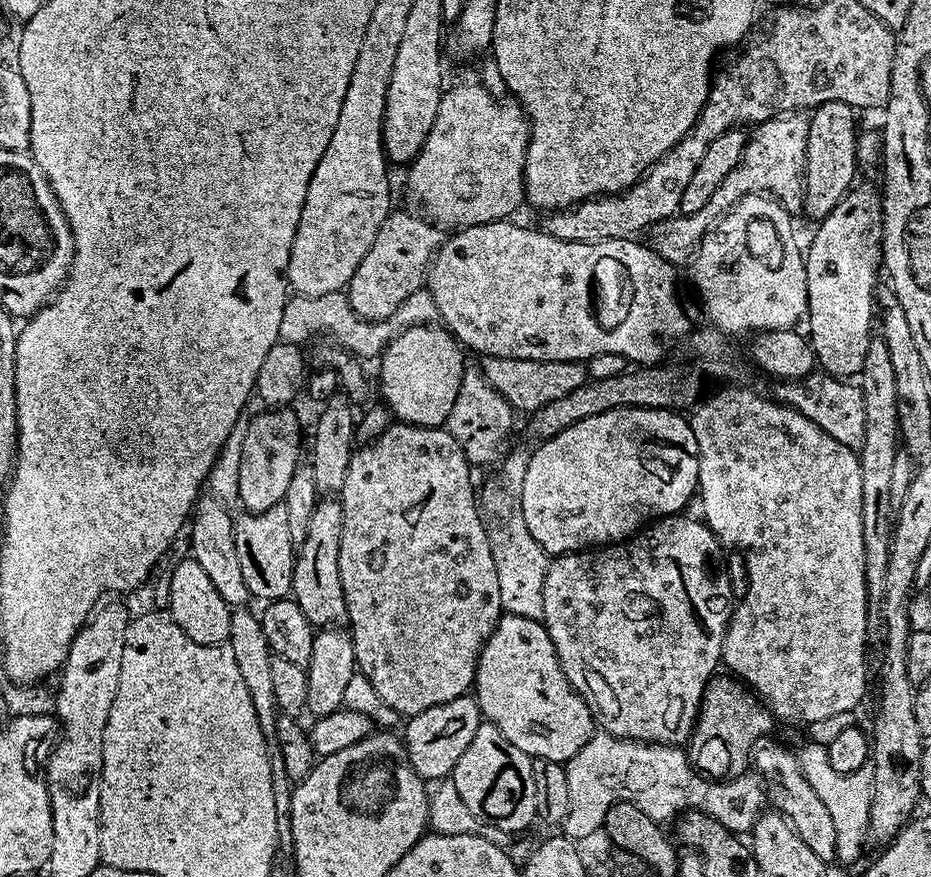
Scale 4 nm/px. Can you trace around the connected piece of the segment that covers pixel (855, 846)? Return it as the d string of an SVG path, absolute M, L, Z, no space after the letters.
M823 743L808 744L799 749L800 765L806 774L806 782L814 786L818 798L826 802L830 815L834 817L834 830L838 830L838 846L836 847L836 860L856 860L864 848L864 836L869 835L868 811L872 797L872 774L867 767L858 769L845 776L837 774L830 766L828 749Z

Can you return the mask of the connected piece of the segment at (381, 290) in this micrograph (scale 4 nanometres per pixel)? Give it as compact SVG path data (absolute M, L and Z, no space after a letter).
M389 212L386 222L382 222L378 230L378 238L374 238L374 246L366 250L366 258L362 258L358 270L354 270L350 278L346 295L354 314L363 320L390 320L410 294L425 287L428 268L440 249L442 235L431 219L416 212Z

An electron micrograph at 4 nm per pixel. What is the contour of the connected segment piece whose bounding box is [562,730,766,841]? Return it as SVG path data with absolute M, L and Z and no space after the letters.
M603 730L593 731L586 746L582 746L578 754L574 754L566 761L566 771L570 806L568 816L562 822L562 832L563 835L575 841L582 839L586 834L603 829L607 811L612 804L619 801L633 803L638 810L642 810L649 818L657 822L668 819L671 821L685 809L705 812L707 816L713 816L719 824L737 834L751 833L757 816L761 815L766 808L766 788L759 775L745 774L736 779L717 782L714 779L705 778L690 765L683 747L646 744L638 740L619 740L617 736L612 736Z

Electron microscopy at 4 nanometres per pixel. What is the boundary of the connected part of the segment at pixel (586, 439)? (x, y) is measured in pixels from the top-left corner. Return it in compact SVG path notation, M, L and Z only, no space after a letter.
M611 408L609 412L600 412L585 420L578 420L574 426L562 430L556 436L549 436L543 441L544 445L528 458L528 469L524 475L522 486L518 490L520 496L519 515L524 517L530 534L534 534L545 552L553 557L563 556L566 552L579 552L593 546L603 545L605 542L616 542L621 539L620 533L635 534L641 531L643 516L659 518L662 516L675 516L683 513L684 508L697 495L700 487L700 451L696 441L696 430L691 423L688 424L680 417L681 413L667 408Z

